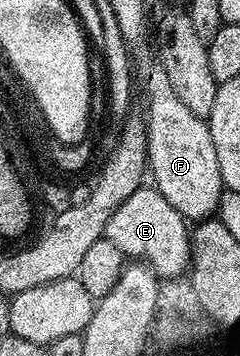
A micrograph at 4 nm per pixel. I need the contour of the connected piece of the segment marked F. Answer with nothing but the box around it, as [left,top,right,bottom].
[142,64,224,220]

